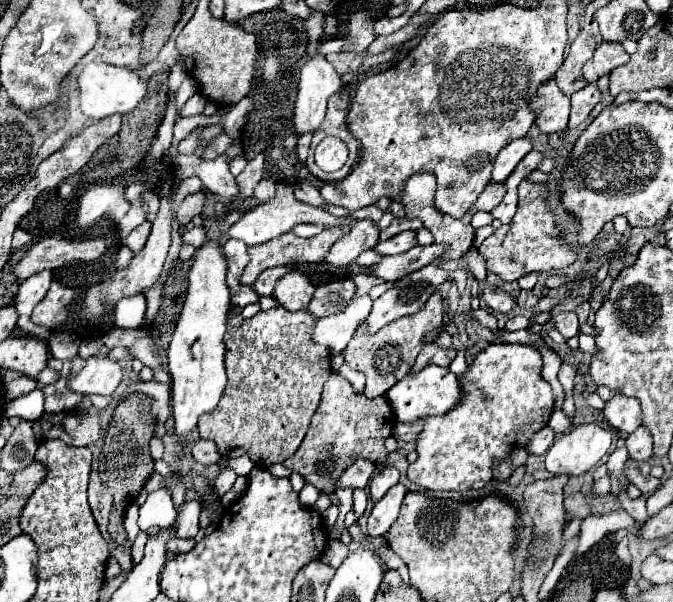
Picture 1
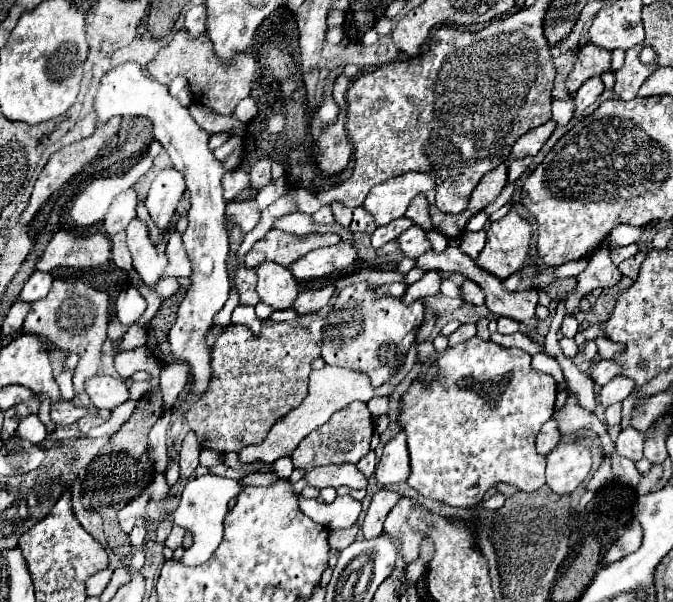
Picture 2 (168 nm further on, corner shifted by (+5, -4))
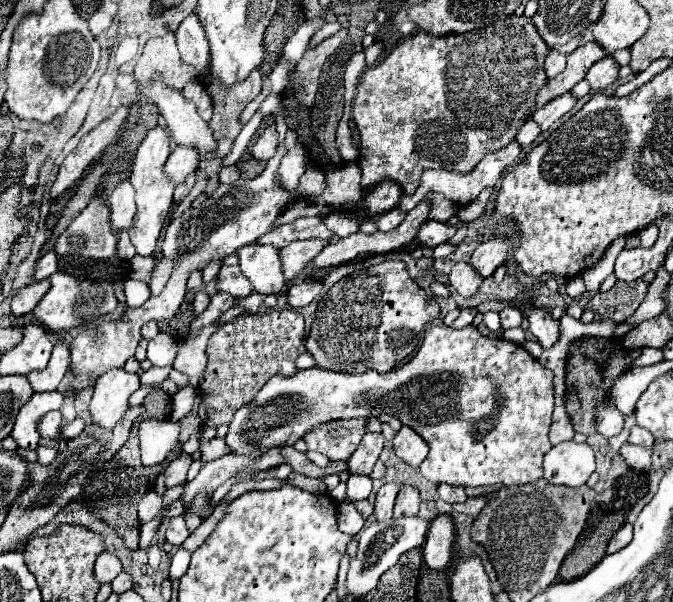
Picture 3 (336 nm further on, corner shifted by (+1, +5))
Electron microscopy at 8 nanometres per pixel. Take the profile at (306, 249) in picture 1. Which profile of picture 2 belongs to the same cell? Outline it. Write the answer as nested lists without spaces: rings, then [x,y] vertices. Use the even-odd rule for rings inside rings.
[[[271,229],[263,239],[259,239],[251,247],[251,251],[245,255],[243,263],[249,269],[253,269],[255,265],[259,265],[263,261],[275,261],[283,267],[289,267],[293,261],[297,261],[305,253],[319,249],[319,247],[335,245],[339,241],[341,239],[335,233],[325,233],[325,235],[311,233],[311,235],[305,235],[305,237],[295,237],[291,233]]]

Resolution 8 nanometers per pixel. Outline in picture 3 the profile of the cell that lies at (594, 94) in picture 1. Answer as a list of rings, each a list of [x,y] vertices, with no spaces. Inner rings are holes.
[[[605,56],[603,60],[599,60],[589,68],[585,80],[589,82],[589,88],[593,92],[599,92],[617,80],[617,72],[619,72],[619,64],[611,56]]]

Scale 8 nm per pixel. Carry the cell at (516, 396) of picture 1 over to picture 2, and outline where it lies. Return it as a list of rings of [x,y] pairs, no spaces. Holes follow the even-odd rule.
[[[473,337],[459,345],[447,347],[437,353],[431,341],[417,343],[419,379],[415,379],[401,395],[401,413],[397,417],[399,427],[407,433],[407,445],[411,455],[411,477],[407,483],[423,497],[443,501],[453,507],[477,505],[483,495],[499,485],[509,483],[521,491],[537,491],[545,485],[543,455],[535,451],[535,437],[541,425],[555,413],[557,383],[551,375],[539,373],[531,367],[531,355],[521,349],[507,349],[493,341]],[[431,365],[437,365],[437,373],[431,383],[423,383],[423,375]]]

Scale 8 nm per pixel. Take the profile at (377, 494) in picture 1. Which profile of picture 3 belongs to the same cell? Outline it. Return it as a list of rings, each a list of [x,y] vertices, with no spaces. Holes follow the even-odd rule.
[[[403,426],[393,438],[393,452],[405,464],[417,468],[427,458],[429,448],[421,440],[421,436],[417,436],[417,432],[413,432],[409,426]]]

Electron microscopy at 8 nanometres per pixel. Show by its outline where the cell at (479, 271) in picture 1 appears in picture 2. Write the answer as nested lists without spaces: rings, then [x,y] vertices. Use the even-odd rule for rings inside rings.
[[[469,279],[463,281],[461,291],[463,291],[463,301],[473,303],[473,305],[483,305],[485,303],[485,295],[483,295],[481,287],[479,285],[473,285],[473,281],[469,281]]]

